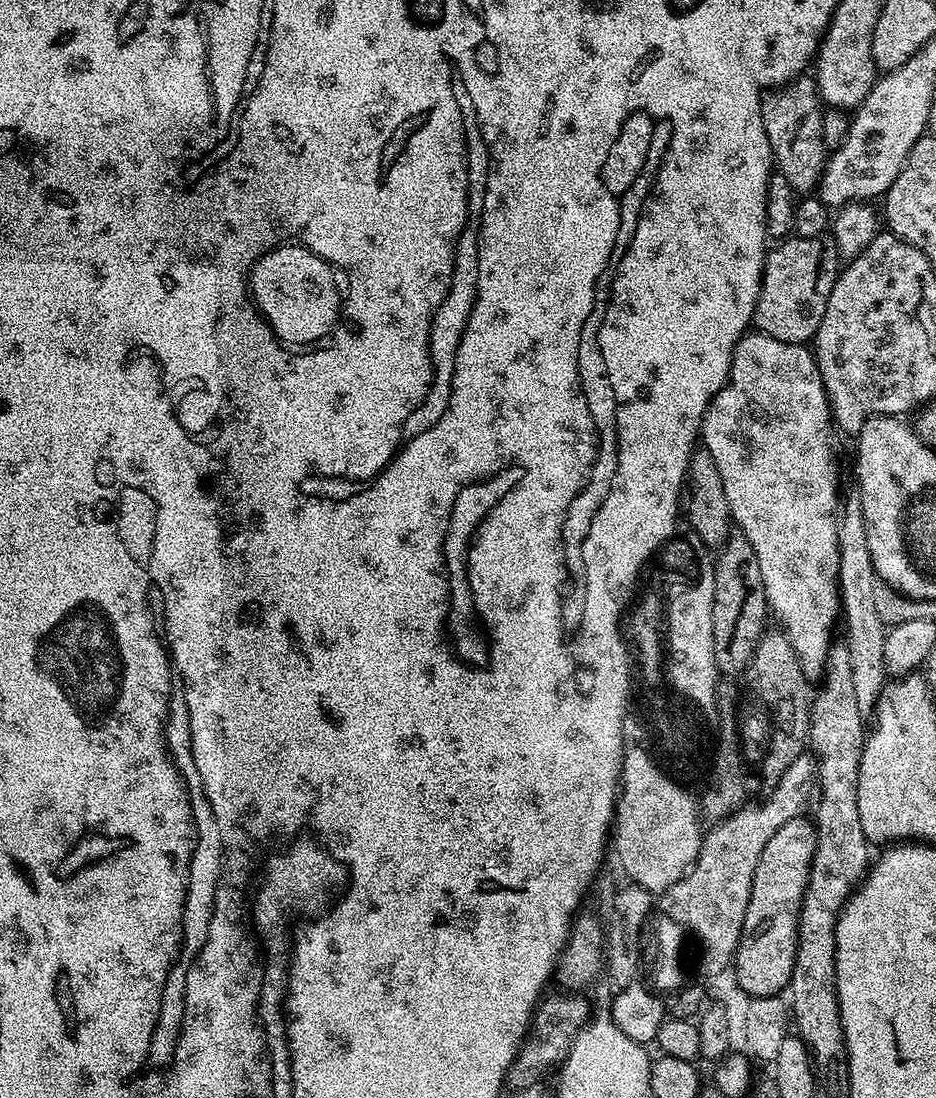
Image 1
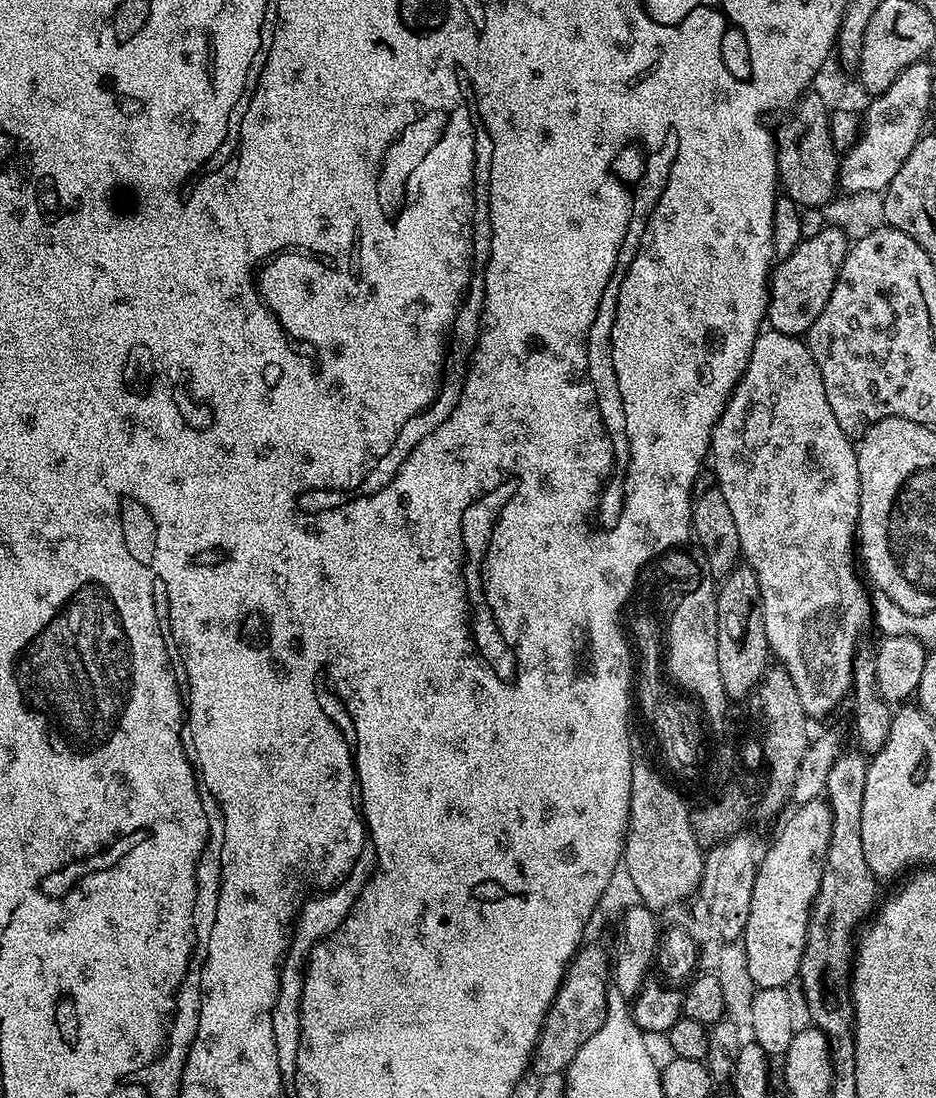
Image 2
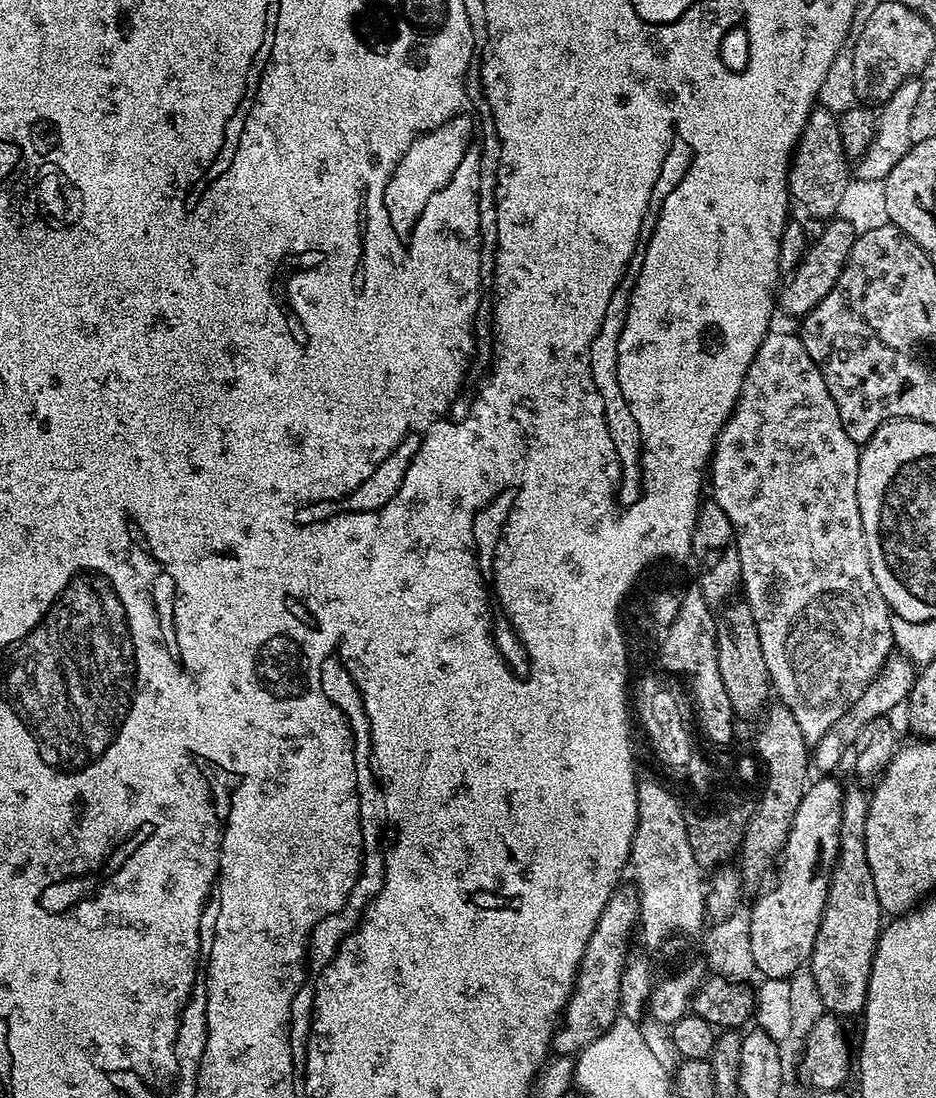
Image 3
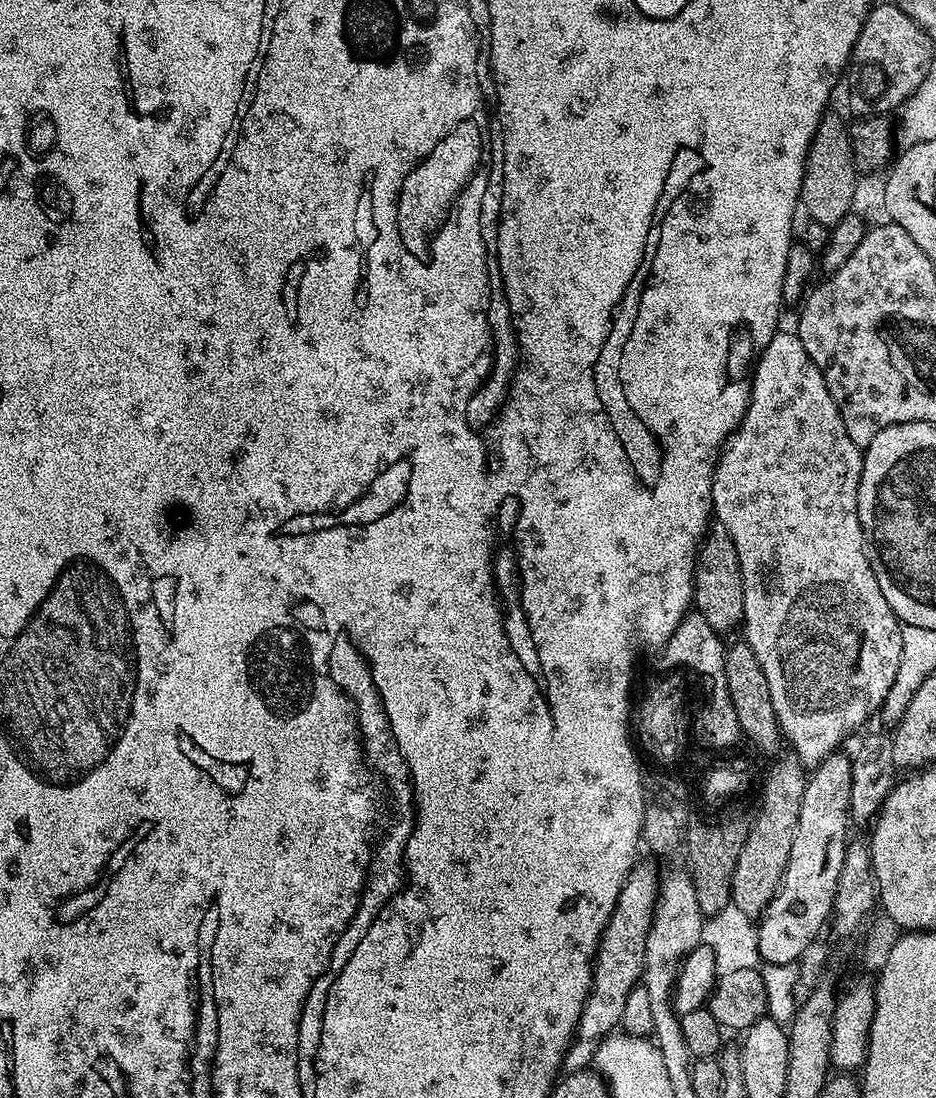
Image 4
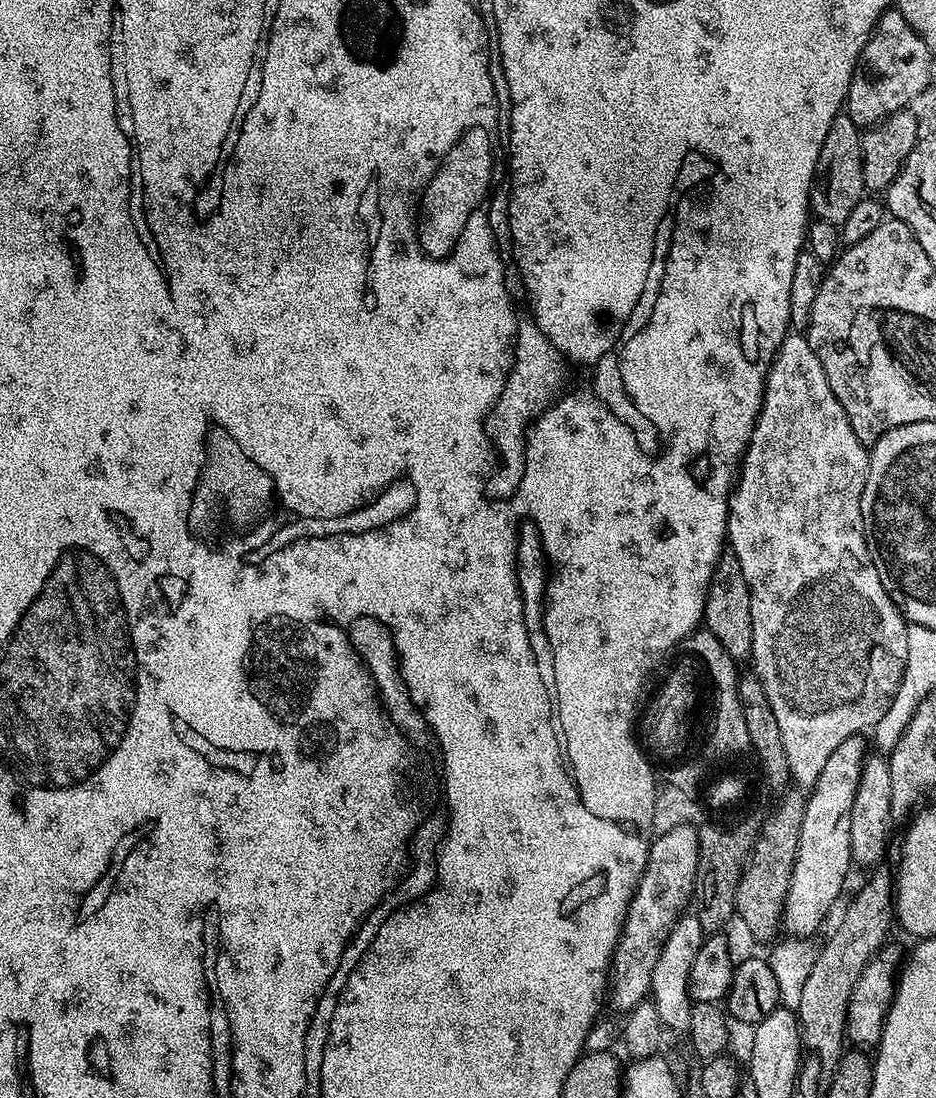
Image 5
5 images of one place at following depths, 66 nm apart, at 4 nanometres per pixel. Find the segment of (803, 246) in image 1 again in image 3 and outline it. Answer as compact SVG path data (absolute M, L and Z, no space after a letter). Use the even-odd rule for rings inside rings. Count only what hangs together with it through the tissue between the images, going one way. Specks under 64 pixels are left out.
M839 218L827 221L822 230L822 238L809 243L802 262L798 262L795 270L783 281L778 292L779 311L781 308L788 316L803 318L810 310L814 310L814 306L818 306L818 302L822 302L822 298L826 298L826 294L834 290L834 282L838 282L850 258L850 250L854 246L856 237L857 233L854 227L850 226L850 222Z

